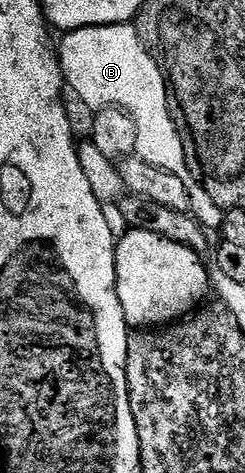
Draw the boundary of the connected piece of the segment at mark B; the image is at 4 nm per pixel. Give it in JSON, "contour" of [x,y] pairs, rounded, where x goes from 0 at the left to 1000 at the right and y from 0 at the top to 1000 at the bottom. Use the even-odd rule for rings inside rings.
{"contour":[[[547,51],[367,53],[261,68],[253,78],[257,89],[237,89],[233,110],[269,186],[286,195],[294,188],[371,235],[506,230],[559,268],[559,330],[592,345],[624,345],[624,353],[657,353],[722,370],[722,378],[755,387],[784,436],[833,431],[845,406],[763,355],[743,294],[714,254],[690,243],[682,167],[653,156],[645,133],[576,91]]]}

